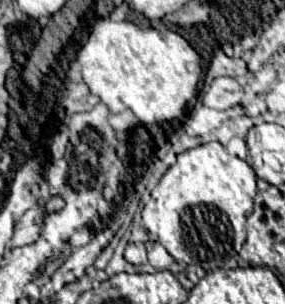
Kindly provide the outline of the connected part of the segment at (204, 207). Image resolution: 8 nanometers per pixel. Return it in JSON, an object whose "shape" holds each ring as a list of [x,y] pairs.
{"shape":[[[219,142],[201,144],[179,154],[177,162],[167,168],[167,172],[161,176],[159,184],[151,192],[151,200],[143,208],[141,224],[151,234],[151,240],[163,244],[165,250],[177,262],[199,264],[205,270],[221,268],[229,258],[233,258],[241,250],[247,238],[245,220],[253,212],[253,200],[257,194],[255,180],[257,176],[253,168],[245,160],[231,156]]]}

